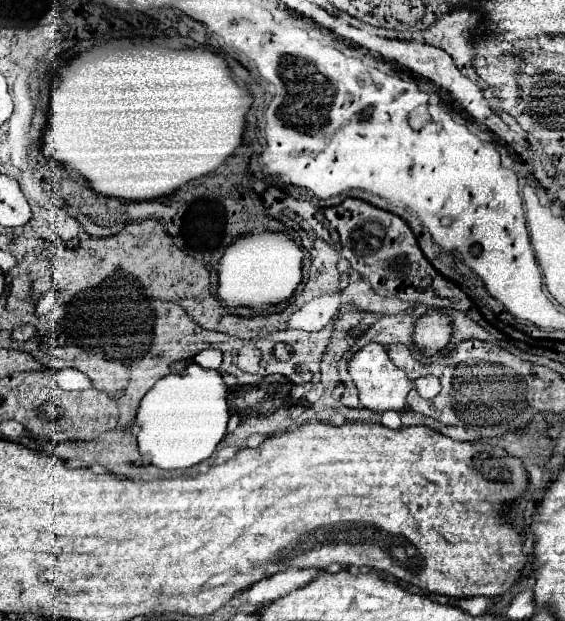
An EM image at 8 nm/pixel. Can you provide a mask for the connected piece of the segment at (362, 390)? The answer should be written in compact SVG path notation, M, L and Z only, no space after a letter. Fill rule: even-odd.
M370 342L366 344L352 360L350 360L350 376L354 380L354 384L358 386L358 394L360 394L360 402L364 408L372 410L372 412L386 412L386 410L394 410L394 412L404 412L406 410L406 396L410 392L410 388L414 386L406 374L396 368L392 364L392 360L388 358L388 352L384 350L384 346Z

